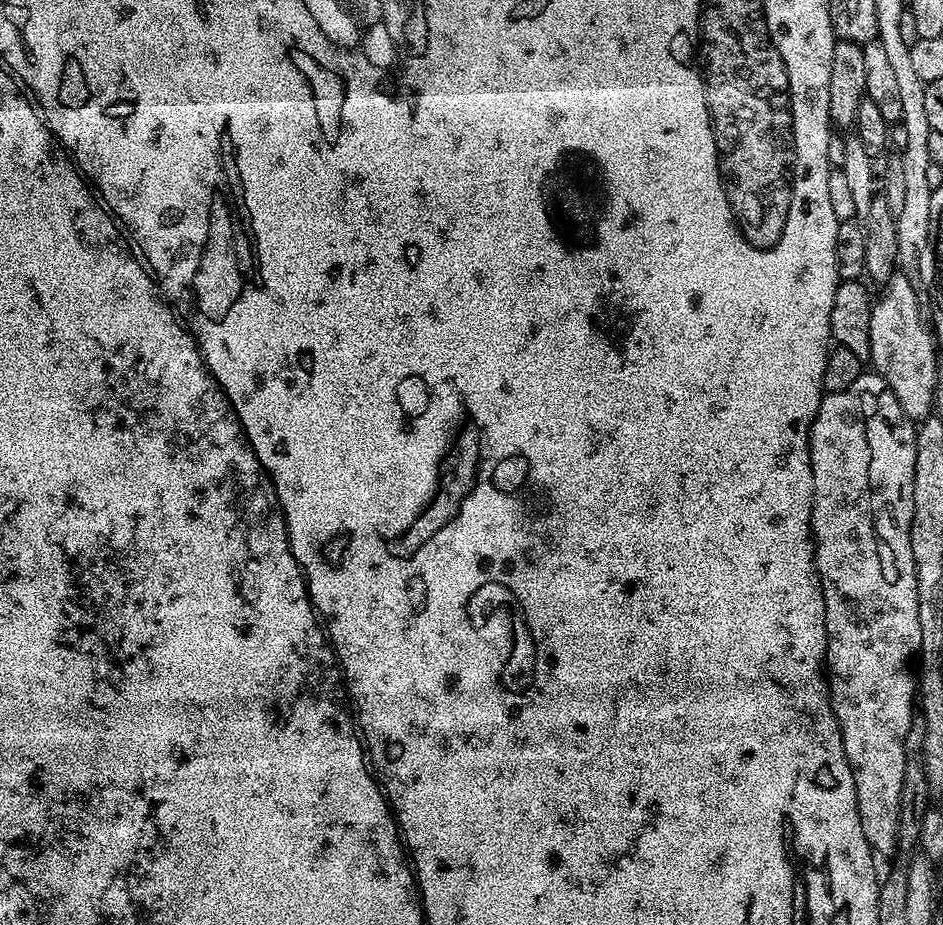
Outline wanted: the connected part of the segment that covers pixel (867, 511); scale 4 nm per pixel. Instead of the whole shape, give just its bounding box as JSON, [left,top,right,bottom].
[808,371,922,856]

